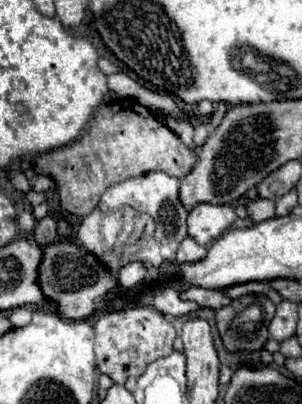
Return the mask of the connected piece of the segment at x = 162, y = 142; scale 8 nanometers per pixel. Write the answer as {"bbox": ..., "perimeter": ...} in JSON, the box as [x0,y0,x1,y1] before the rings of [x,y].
{"bbox":[36,99,198,217],"perimeter":[[[120,99],[118,103],[104,103],[100,107],[96,117],[90,121],[90,131],[84,133],[84,137],[80,141],[74,141],[74,143],[62,147],[58,151],[50,151],[50,153],[38,157],[36,159],[36,171],[40,175],[52,175],[54,177],[54,181],[58,183],[60,205],[66,211],[70,211],[72,215],[78,215],[78,217],[86,217],[94,211],[102,193],[110,185],[116,185],[116,183],[126,181],[130,177],[138,177],[138,175],[148,173],[148,171],[164,171],[172,177],[186,177],[192,171],[196,157],[198,157],[196,151],[188,149],[176,133],[172,133],[166,125],[162,125],[158,117],[154,117],[154,113],[150,109],[146,109],[138,101]]]}

